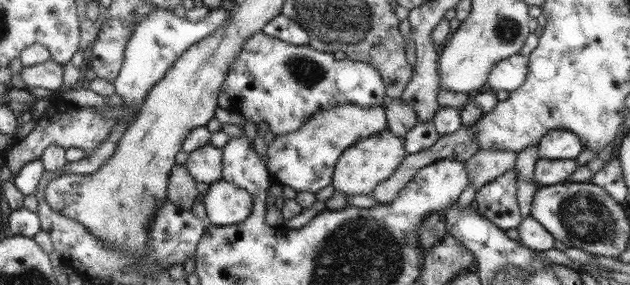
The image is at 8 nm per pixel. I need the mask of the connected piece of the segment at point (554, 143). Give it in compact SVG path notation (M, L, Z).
M549 130L535 146L542 160L575 160L584 149L578 135L567 130Z

